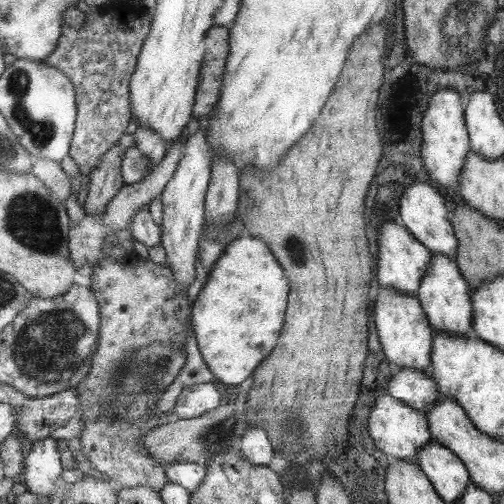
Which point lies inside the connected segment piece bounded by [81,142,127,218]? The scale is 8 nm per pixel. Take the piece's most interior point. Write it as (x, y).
(107, 180)

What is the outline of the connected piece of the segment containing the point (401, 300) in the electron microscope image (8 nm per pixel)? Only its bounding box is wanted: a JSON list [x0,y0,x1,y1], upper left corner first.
[373,287,432,375]

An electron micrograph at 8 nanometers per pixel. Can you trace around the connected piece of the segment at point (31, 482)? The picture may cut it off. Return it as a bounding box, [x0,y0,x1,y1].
[23,438,65,497]

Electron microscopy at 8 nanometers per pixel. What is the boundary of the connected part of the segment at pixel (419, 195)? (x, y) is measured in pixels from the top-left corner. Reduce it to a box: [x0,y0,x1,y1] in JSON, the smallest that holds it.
[397,182,457,257]

